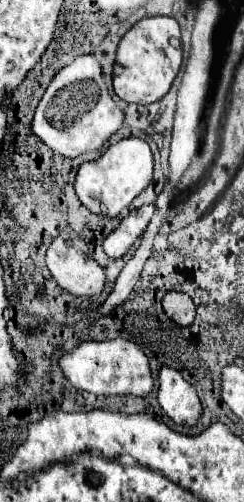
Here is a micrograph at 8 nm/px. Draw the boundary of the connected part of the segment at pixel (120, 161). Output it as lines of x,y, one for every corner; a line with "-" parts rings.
125,138
109,146
95,162
81,164
75,180
75,192
81,204
93,214
119,216
153,180
153,152
143,138

